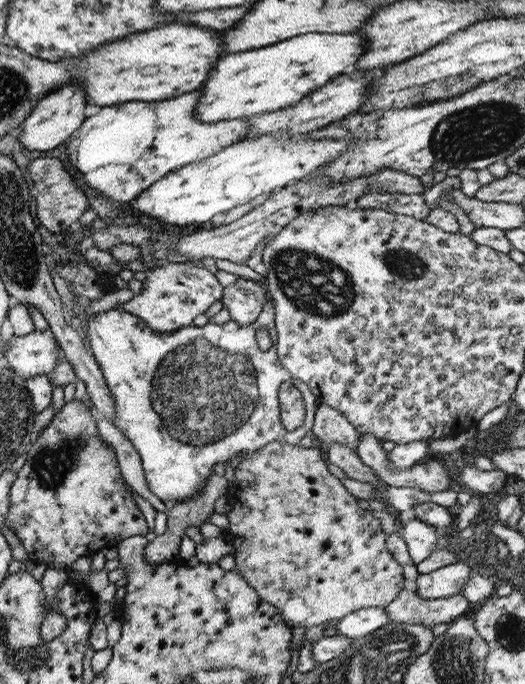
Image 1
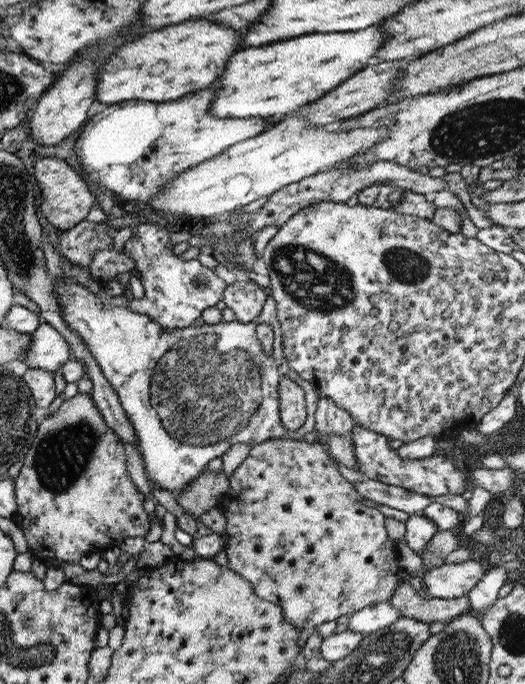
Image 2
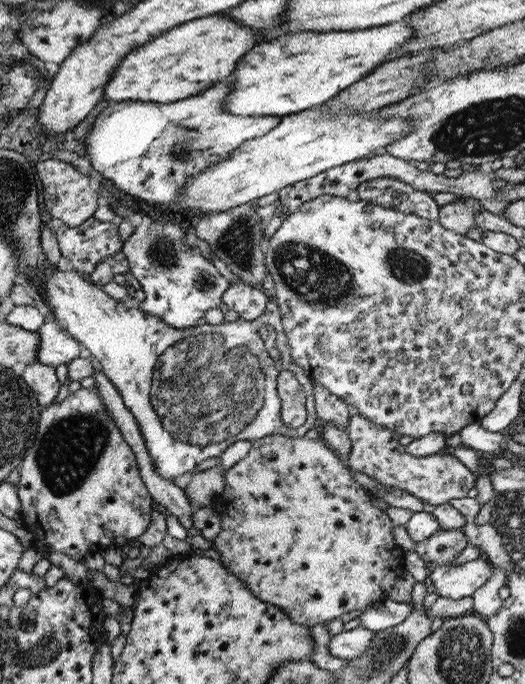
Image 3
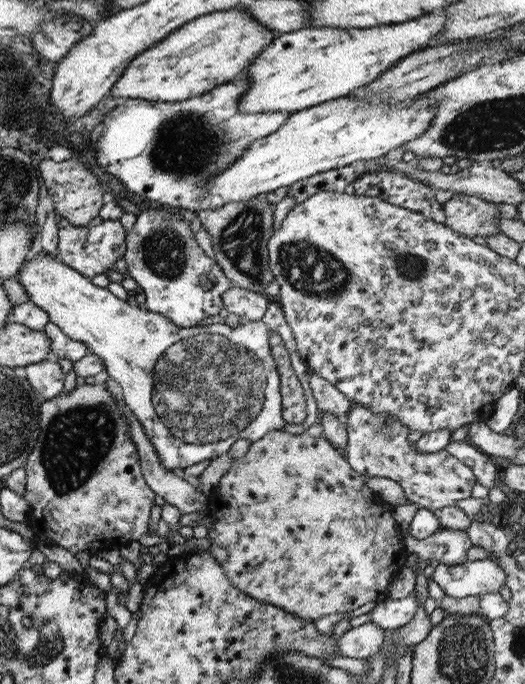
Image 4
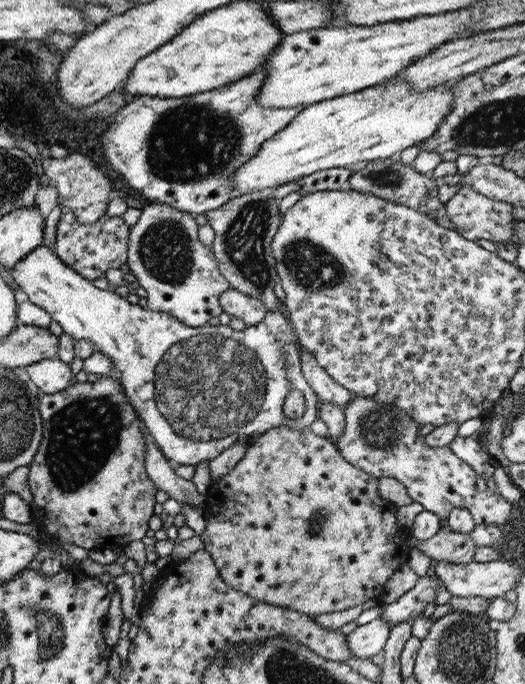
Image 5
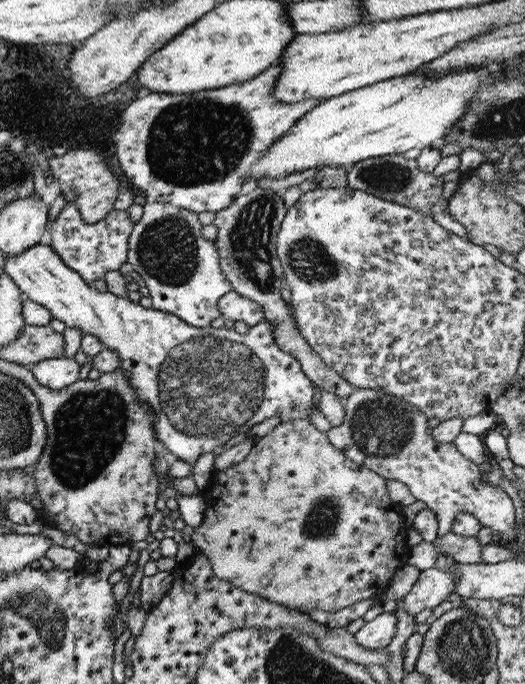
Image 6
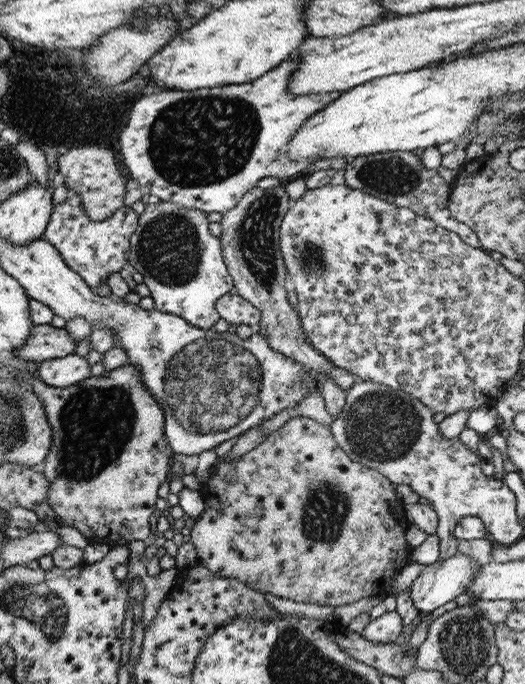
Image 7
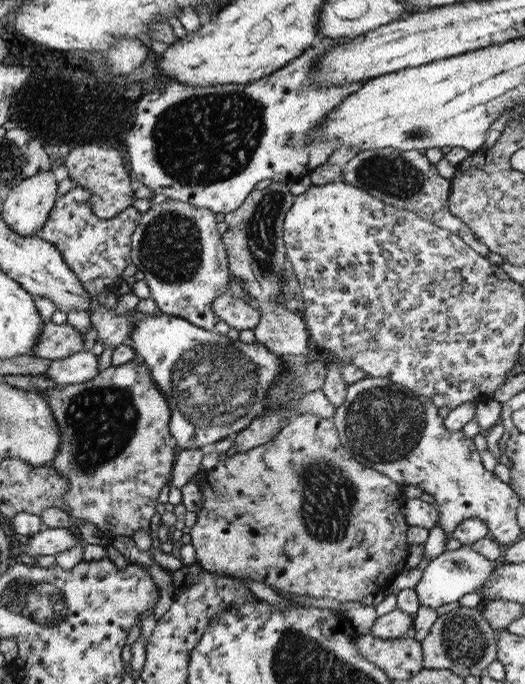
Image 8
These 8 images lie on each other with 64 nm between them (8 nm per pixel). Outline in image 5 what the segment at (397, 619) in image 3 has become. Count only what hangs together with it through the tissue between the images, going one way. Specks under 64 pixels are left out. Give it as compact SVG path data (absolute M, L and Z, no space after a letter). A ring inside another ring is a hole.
M430 570L425 576L421 576L415 586L398 600L389 604L381 604L382 610L377 618L383 618L389 628L405 622L409 618L414 620L427 604L434 603L435 592L441 590L443 587L439 584L433 571Z

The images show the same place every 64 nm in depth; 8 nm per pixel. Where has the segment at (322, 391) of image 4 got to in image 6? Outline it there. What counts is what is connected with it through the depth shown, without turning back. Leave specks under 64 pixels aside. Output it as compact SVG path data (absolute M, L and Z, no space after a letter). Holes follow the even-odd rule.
M259 187L243 190L231 205L214 214L217 234L214 239L220 267L231 283L231 290L261 307L263 319L272 324L272 335L279 350L289 353L299 362L304 375L317 392L335 393L341 400L353 390L336 370L329 368L309 346L296 328L289 306L281 299L279 288L283 285L283 269L276 255L275 239L285 215L282 191L274 192Z

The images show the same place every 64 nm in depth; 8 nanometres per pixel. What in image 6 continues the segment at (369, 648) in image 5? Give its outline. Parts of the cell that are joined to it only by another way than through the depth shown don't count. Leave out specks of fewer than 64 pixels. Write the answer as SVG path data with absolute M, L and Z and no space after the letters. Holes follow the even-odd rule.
M392 612L379 614L374 620L364 622L353 634L355 642L369 650L385 648L395 635L395 620Z

